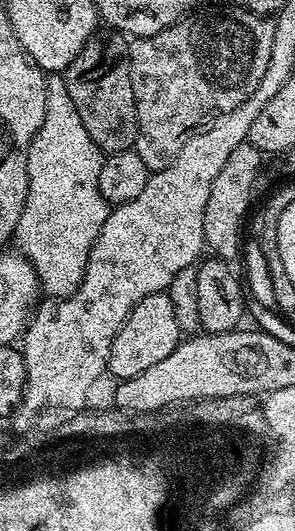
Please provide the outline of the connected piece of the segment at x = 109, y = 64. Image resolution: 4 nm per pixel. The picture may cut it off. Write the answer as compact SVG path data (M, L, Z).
M93 38L70 61L70 65L62 72L66 85L66 93L70 93L70 101L78 109L78 117L82 117L82 125L86 125L86 133L90 133L90 141L98 145L105 156L123 151L133 150L136 137L140 133L136 102L134 101L134 85L128 72L128 53L112 39Z

